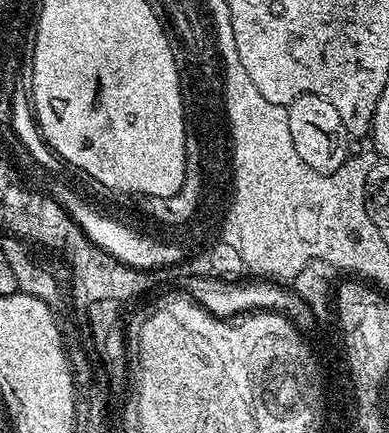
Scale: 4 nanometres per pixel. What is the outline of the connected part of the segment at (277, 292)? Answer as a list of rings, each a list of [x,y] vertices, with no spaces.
[[[207,275],[182,276],[178,280],[181,290],[193,302],[198,303],[204,310],[210,311],[220,318],[232,317],[236,314],[259,312],[261,310],[271,310],[272,313],[283,314],[284,317],[295,324],[296,329],[301,333],[312,336],[320,320],[313,314],[313,310],[295,292],[266,280],[252,280],[244,285],[244,282],[226,282],[216,278],[209,278]]]

